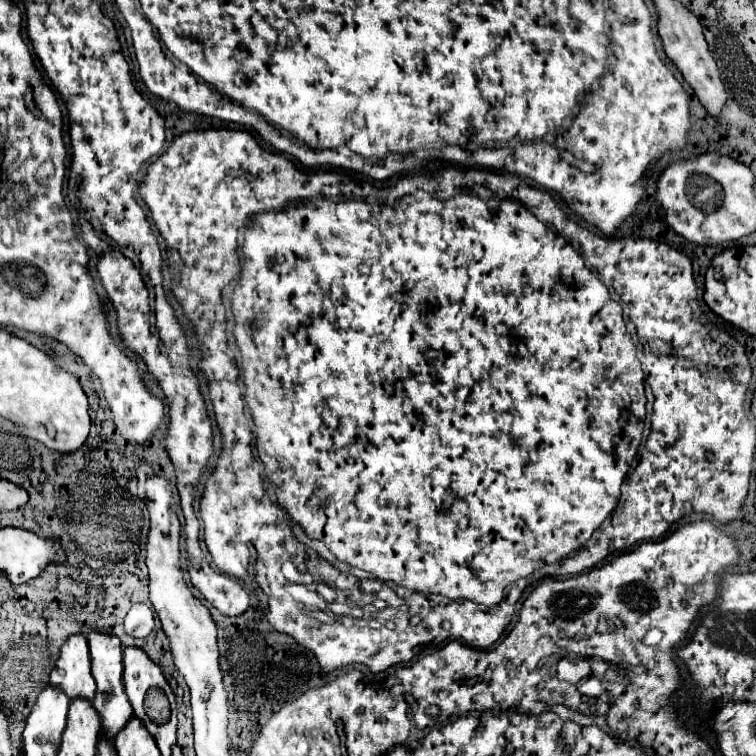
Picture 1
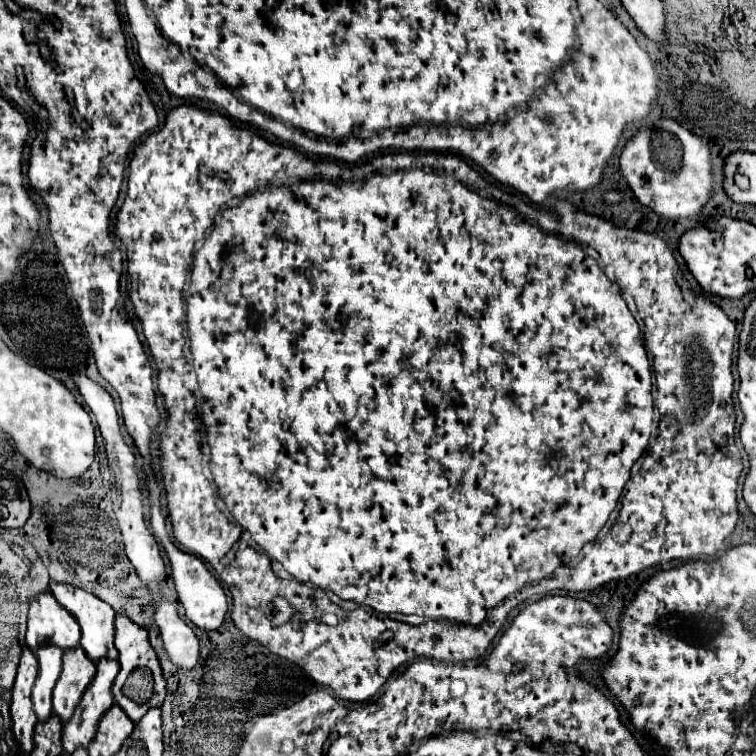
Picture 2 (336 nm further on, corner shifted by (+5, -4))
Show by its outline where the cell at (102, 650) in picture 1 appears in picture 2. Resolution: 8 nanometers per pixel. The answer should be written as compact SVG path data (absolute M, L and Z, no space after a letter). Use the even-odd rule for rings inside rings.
M49 581L49 591L55 595L55 599L77 619L81 625L81 645L87 651L87 655L93 661L99 661L103 657L107 659L117 659L117 649L113 645L113 633L115 633L115 611L111 605L95 597L93 593L73 587L73 585L63 585L57 581Z

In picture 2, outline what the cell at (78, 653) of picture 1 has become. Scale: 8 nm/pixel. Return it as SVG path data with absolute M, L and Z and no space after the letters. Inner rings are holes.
M45 591L31 599L27 617L27 645L35 651L43 643L53 643L61 649L79 645L81 629L75 617Z

